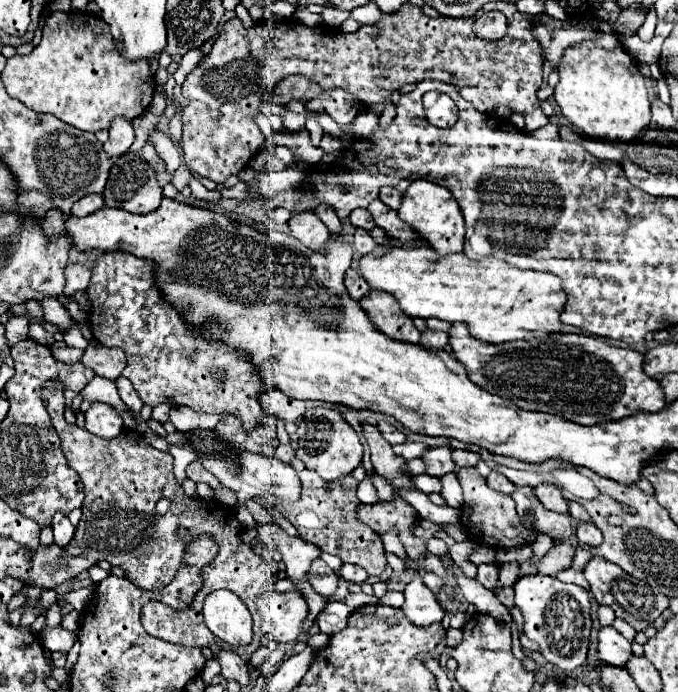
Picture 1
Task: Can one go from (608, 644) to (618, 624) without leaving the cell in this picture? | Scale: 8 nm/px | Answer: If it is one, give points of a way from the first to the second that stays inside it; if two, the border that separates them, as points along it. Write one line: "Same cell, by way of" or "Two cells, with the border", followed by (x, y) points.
Two cells, with the border (612, 626), (614, 627), (614, 629), (616, 629), (616, 631), (619, 631), (631, 643)

